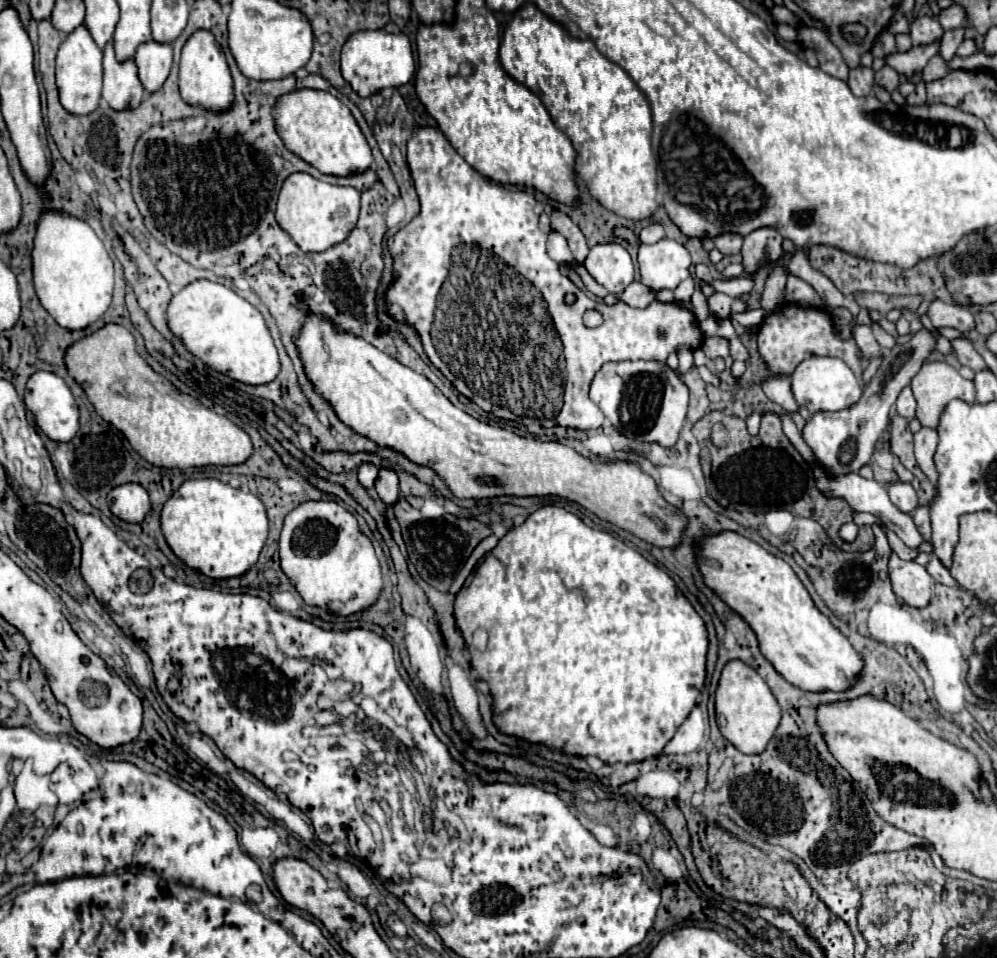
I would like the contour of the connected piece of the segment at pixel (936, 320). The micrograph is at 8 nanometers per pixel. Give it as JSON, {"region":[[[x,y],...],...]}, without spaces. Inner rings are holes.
{"region":[[[934,300],[932,308],[934,308],[932,324],[936,328],[950,326],[950,328],[956,328],[960,332],[968,332],[968,330],[974,328],[974,316],[964,306],[956,306],[956,304],[946,304],[942,300]]]}

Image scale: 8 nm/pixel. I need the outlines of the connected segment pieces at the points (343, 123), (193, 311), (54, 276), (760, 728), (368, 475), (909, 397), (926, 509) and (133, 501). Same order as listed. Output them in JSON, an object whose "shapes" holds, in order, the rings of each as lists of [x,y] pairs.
{"shapes":[[[[296,90],[278,98],[276,102],[276,128],[286,148],[296,156],[312,164],[322,174],[344,176],[356,174],[356,170],[368,170],[374,166],[372,150],[356,124],[352,112],[336,96],[322,90]]],[[[196,280],[172,296],[168,326],[210,368],[244,384],[268,384],[280,374],[280,358],[264,316],[232,288]]],[[[46,212],[38,222],[32,260],[40,304],[62,328],[84,330],[106,314],[112,302],[114,268],[104,244],[84,220]]],[[[732,660],[724,666],[716,690],[716,718],[722,736],[732,742],[742,754],[760,754],[772,740],[780,724],[780,706],[768,690],[768,684],[756,670],[742,660]]],[[[364,462],[364,464],[360,466],[360,470],[358,470],[358,480],[360,480],[360,484],[362,484],[364,488],[370,488],[370,486],[374,486],[374,480],[376,480],[376,476],[378,476],[378,468],[376,468],[374,464],[368,464],[368,462]]],[[[906,386],[906,388],[900,392],[898,400],[896,400],[896,412],[898,412],[902,418],[912,420],[912,418],[914,418],[914,410],[916,410],[916,400],[914,400],[912,390]]],[[[918,506],[912,512],[912,518],[914,518],[918,530],[922,532],[924,542],[928,542],[930,540],[930,534],[932,534],[932,530],[930,530],[930,506]]],[[[122,484],[110,490],[108,508],[124,522],[138,524],[150,512],[148,492],[140,484]]]]}

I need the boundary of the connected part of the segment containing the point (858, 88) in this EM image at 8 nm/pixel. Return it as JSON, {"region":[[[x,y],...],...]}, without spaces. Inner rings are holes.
{"region":[[[858,66],[850,70],[850,78],[848,78],[848,86],[856,96],[866,96],[872,92],[872,84],[874,84],[874,72],[870,68]]]}

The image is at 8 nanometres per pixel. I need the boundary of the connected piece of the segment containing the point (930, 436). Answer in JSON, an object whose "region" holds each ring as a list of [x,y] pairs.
{"region":[[[920,428],[916,434],[914,434],[914,454],[916,454],[916,460],[922,468],[922,472],[932,480],[936,482],[938,478],[938,472],[934,468],[934,462],[932,462],[932,456],[936,452],[936,444],[938,444],[938,434],[934,428]]]}

